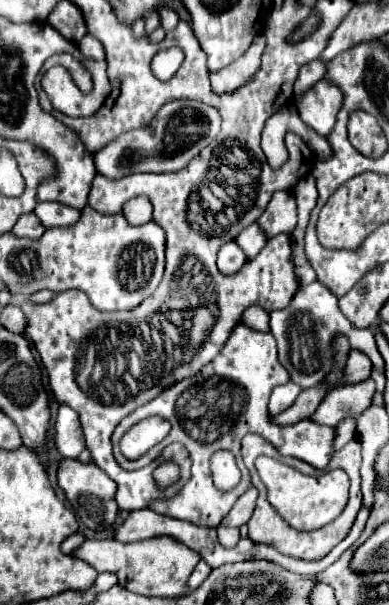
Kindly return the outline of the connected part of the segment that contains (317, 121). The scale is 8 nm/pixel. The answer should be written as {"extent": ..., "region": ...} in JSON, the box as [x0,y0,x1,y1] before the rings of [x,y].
{"extent":[293,79,341,137],"region":[[[323,79],[317,81],[305,95],[295,95],[293,103],[303,123],[325,137],[333,129],[335,115],[341,109],[341,91]]]}

